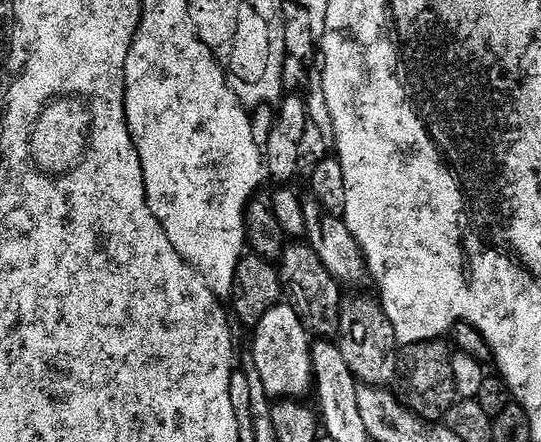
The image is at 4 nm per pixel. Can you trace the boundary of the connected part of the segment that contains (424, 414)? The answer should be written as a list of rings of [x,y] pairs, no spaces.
[[[446,340],[417,342],[411,346],[401,347],[398,356],[396,393],[402,399],[402,403],[427,424],[441,423],[455,402],[459,401],[456,376],[452,376],[454,355],[451,343]]]

